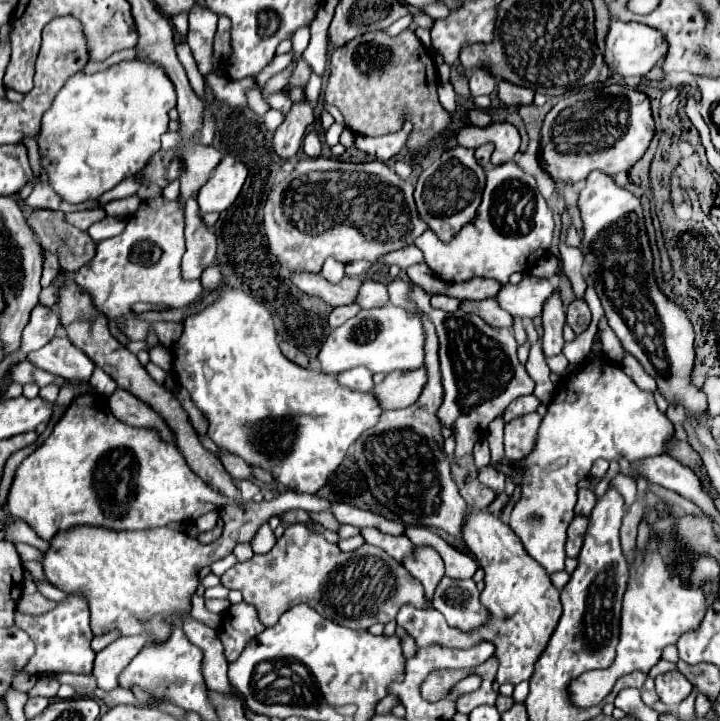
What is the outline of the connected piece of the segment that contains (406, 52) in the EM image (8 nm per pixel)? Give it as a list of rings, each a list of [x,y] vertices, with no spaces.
[[[380,30],[356,36],[346,46],[334,50],[324,100],[326,104],[336,106],[346,124],[362,136],[398,132],[402,122],[410,120],[414,132],[406,146],[410,152],[420,152],[428,148],[438,134],[444,134],[450,122],[450,114],[438,102],[436,88],[434,60],[418,36],[412,30],[404,30],[398,36],[388,36]]]

